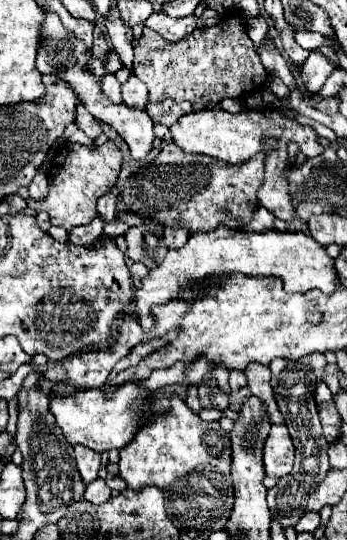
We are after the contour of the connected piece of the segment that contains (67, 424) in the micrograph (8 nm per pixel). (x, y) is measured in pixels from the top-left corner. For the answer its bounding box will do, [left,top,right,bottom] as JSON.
[49,383,187,453]

